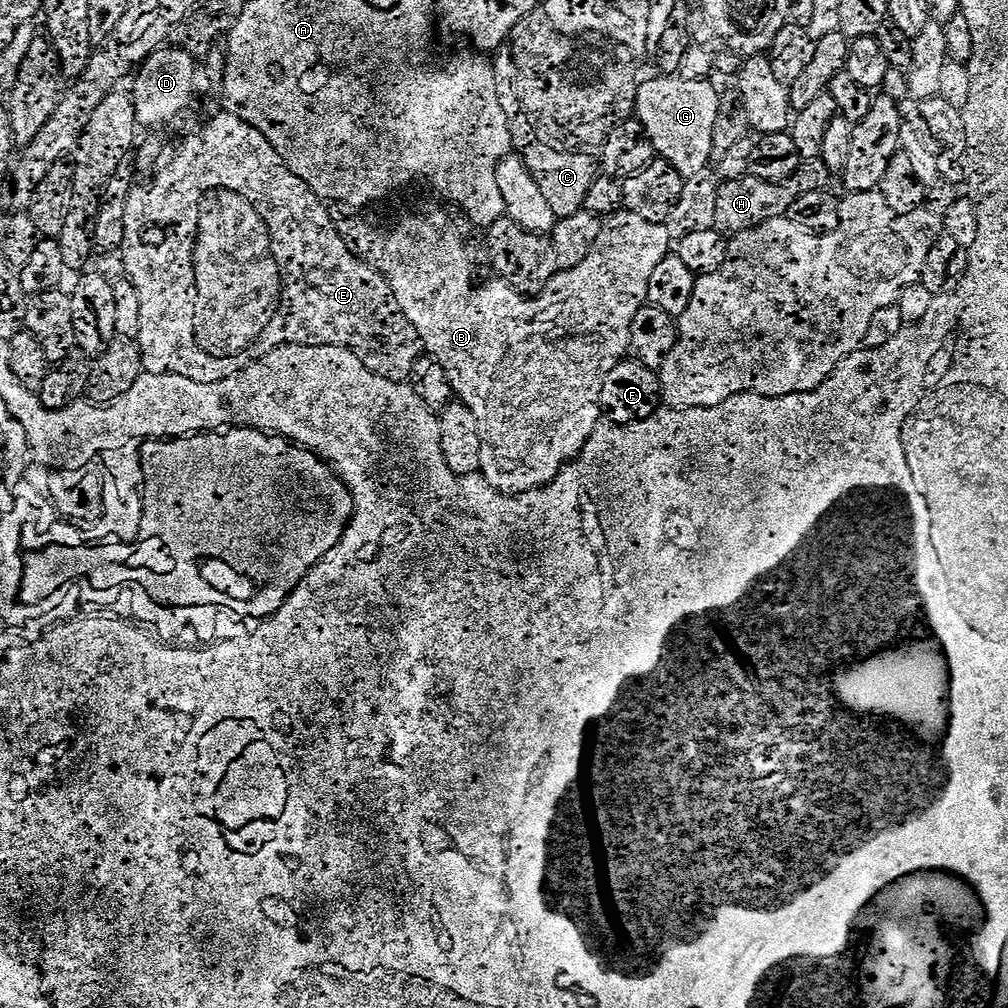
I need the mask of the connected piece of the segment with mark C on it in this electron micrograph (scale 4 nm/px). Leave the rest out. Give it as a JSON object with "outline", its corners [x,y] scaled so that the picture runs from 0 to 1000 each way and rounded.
{"outline":[[[512,131],[512,141],[508,147],[522,169],[526,169],[530,181],[534,181],[534,188],[538,188],[538,196],[542,196],[546,208],[550,208],[553,219],[580,209],[582,193],[593,176],[593,159],[590,154],[587,156],[583,151],[559,151],[543,138],[532,143],[532,139],[524,139],[524,135],[516,135],[516,131]]]}

